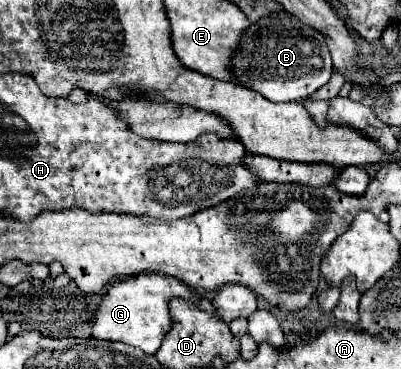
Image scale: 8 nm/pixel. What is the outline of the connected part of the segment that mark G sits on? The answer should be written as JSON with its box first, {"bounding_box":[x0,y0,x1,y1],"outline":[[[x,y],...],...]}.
{"bounding_box":[93,273,213,353],"outline":[[[141,273],[107,285],[107,293],[103,293],[101,303],[95,311],[93,337],[107,341],[123,341],[127,345],[139,347],[145,353],[155,353],[163,337],[171,329],[171,317],[167,309],[171,297],[189,299],[191,303],[197,303],[201,309],[213,313],[213,305],[209,303],[209,299],[199,299],[199,295],[181,281],[173,277],[163,277],[159,273]]]}

